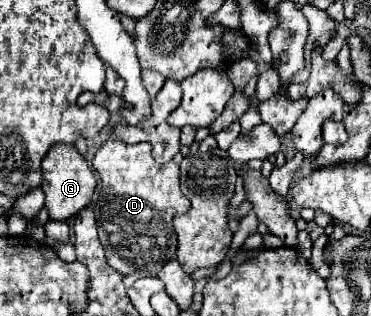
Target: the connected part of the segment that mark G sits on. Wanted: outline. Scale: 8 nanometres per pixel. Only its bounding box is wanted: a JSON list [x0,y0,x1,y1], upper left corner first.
[41,143,97,221]

